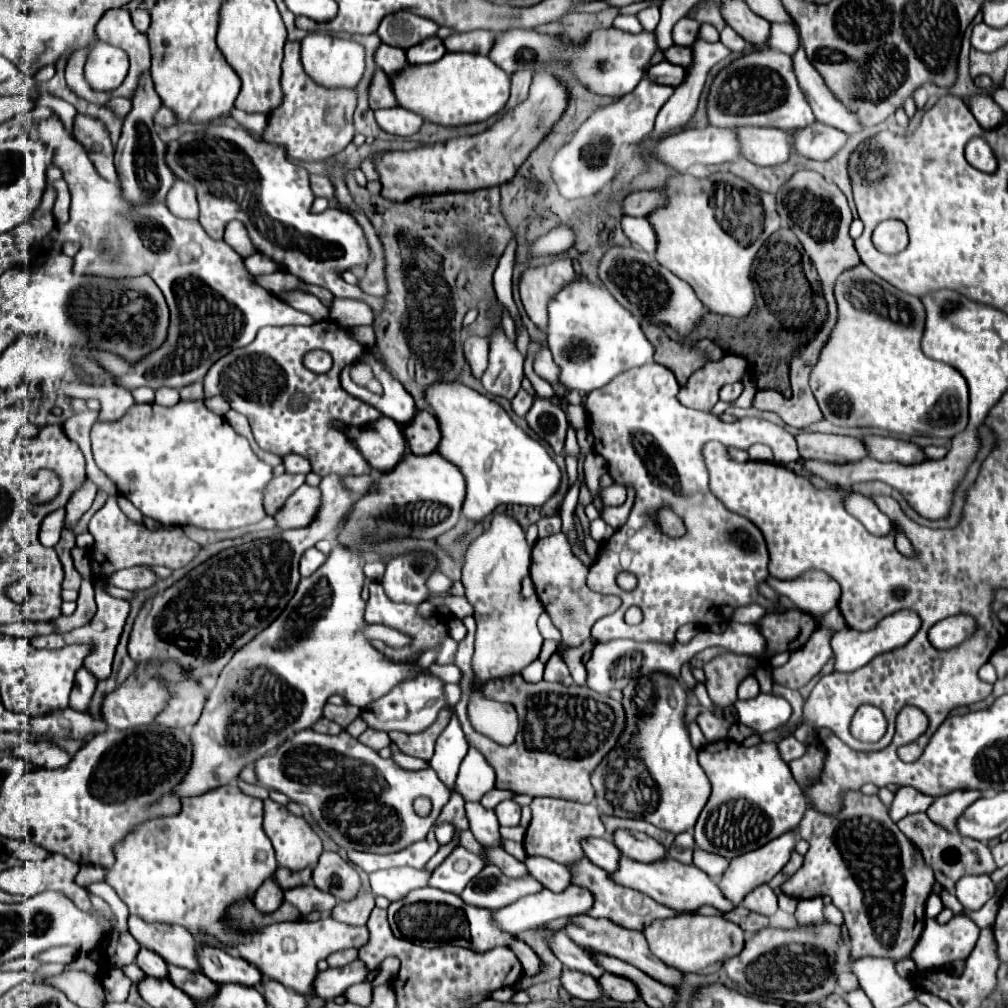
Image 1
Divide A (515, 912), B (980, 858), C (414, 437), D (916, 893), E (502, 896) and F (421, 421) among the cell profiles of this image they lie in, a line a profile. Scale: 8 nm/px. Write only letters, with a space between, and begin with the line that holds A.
A
B
C F
D
E

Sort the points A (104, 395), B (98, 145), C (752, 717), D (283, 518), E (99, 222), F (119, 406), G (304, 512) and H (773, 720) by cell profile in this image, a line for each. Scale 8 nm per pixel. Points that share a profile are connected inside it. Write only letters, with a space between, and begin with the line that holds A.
A F
B
C H
D G
E

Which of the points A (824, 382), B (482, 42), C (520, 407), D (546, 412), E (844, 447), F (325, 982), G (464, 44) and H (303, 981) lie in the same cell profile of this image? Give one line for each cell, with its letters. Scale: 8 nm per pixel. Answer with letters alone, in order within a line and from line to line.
A
B G
C
D
E
F
H

